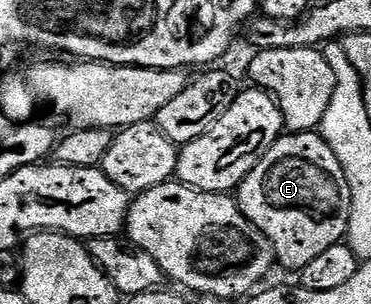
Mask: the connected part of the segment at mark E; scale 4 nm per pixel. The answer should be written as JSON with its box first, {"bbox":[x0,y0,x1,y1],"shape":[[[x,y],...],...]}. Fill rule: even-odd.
{"bbox":[235,132,351,272],"shape":[[[317,132],[282,134],[276,144],[262,156],[259,164],[241,181],[235,197],[247,220],[251,220],[251,224],[255,224],[255,228],[259,228],[259,232],[271,240],[276,261],[280,265],[282,262],[293,272],[307,268],[307,264],[327,252],[327,248],[344,243],[349,233],[351,188],[335,152],[331,152],[331,148]]]}

